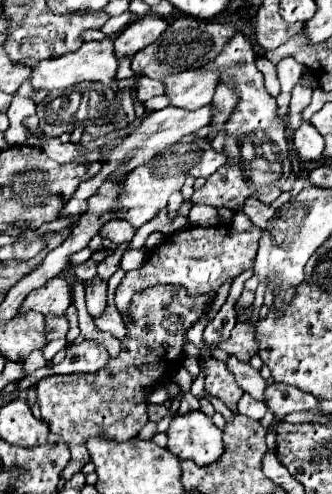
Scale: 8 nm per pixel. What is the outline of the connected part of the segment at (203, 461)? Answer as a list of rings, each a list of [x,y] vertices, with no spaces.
[[[188,412],[174,416],[166,430],[166,448],[180,460],[194,460],[198,466],[212,464],[222,452],[222,430],[204,412]]]

